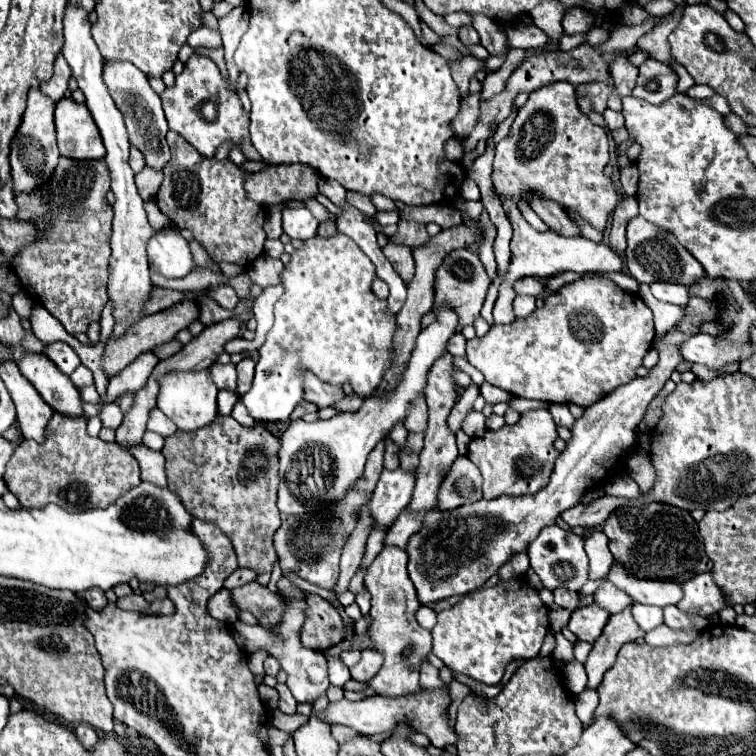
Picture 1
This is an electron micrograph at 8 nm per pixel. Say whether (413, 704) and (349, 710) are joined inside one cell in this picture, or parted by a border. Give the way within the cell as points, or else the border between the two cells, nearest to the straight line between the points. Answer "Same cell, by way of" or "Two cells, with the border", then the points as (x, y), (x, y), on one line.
Same cell, by way of (381, 711)

